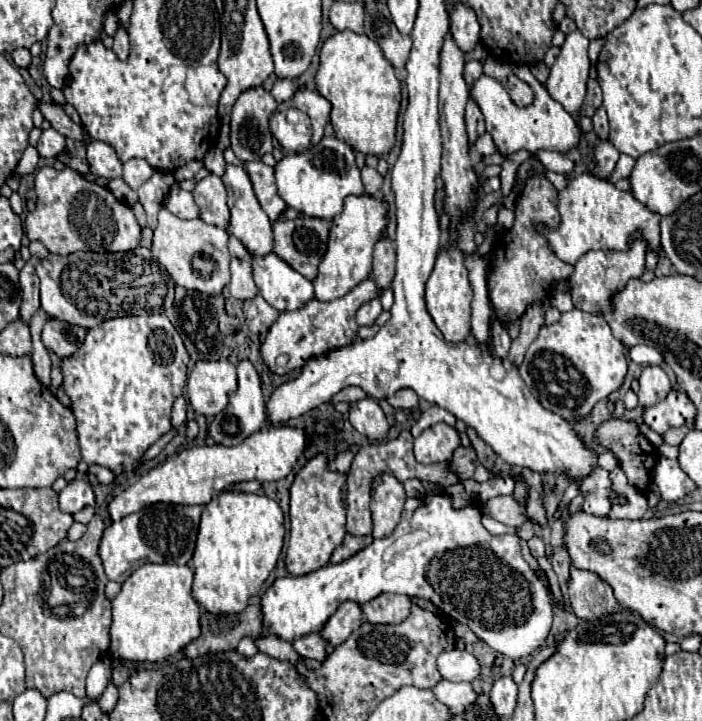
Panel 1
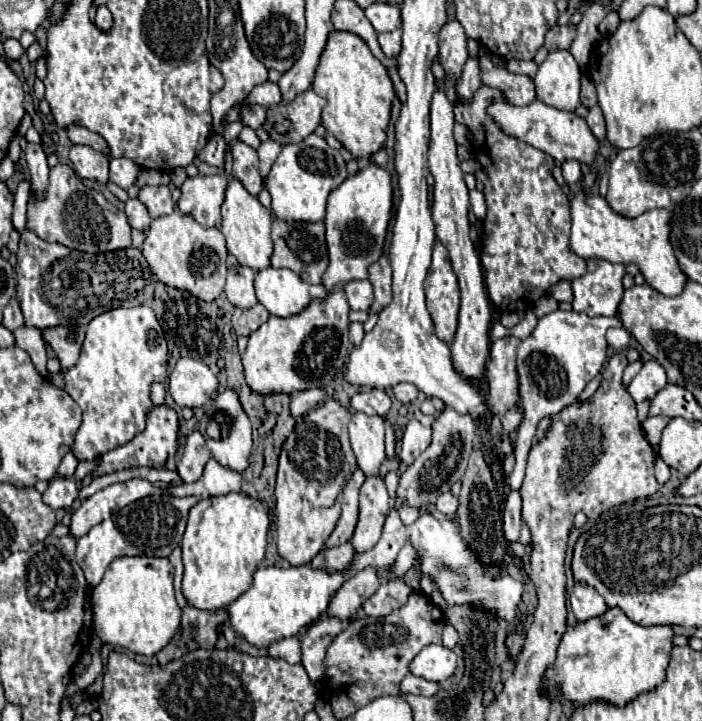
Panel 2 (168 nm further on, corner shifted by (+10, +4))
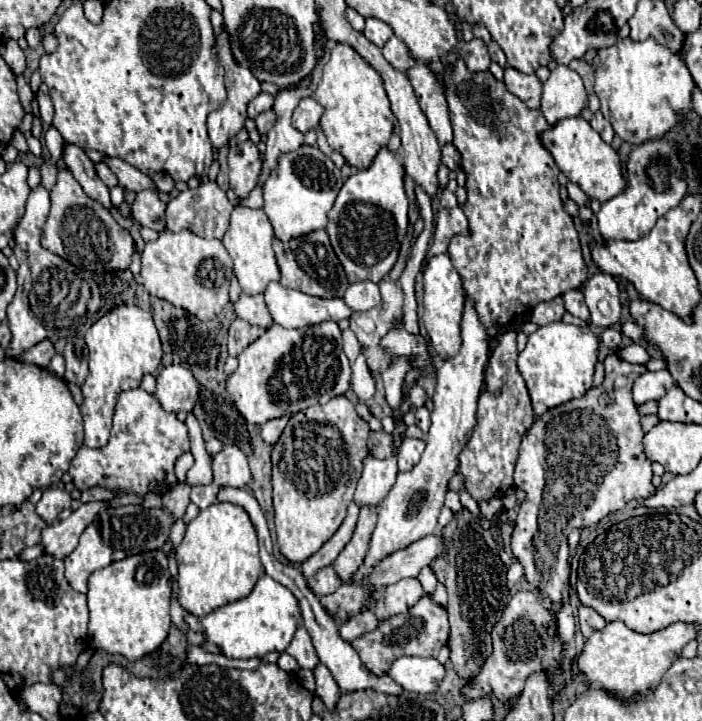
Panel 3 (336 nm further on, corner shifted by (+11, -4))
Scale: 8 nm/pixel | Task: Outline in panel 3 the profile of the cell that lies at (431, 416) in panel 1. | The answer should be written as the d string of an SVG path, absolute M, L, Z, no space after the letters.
M426 406L416 408L414 414L416 414L416 426L426 434L428 428L430 428L430 412L428 412L428 408Z

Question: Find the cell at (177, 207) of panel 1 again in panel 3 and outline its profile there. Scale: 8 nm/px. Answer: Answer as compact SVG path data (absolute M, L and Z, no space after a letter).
M144 190L144 192L136 194L132 218L136 222L140 222L142 226L148 226L156 232L164 232L166 230L164 212L166 212L166 204L158 198L158 194L154 190Z

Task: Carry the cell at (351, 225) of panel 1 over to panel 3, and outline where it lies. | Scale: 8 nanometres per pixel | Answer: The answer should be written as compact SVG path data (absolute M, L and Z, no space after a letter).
M382 148L372 166L352 174L338 192L334 208L328 216L330 222L326 232L350 284L360 280L380 282L398 258L400 242L408 226L408 200L402 176L404 166L398 162L396 154Z

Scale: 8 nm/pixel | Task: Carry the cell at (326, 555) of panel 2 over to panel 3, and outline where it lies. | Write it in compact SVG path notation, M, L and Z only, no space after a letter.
M326 566L326 568L318 570L312 578L308 578L308 586L318 596L336 592L336 588L340 588L340 584L342 584L342 578L336 574L336 570L332 566Z

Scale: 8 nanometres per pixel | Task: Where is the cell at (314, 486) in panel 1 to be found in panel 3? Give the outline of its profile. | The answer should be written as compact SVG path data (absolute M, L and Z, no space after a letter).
M344 396L332 398L324 406L310 406L290 418L272 452L276 542L290 562L308 560L340 528L348 506L348 464L350 480L358 478L362 460L368 456L368 434L368 424Z

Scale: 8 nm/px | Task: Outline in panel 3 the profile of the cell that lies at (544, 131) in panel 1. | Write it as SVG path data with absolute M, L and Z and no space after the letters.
M576 116L576 118L558 120L554 126L546 128L540 138L542 146L554 156L556 166L568 176L570 182L578 184L590 198L606 202L624 190L626 182L622 176L618 152L610 144L606 144L584 118Z

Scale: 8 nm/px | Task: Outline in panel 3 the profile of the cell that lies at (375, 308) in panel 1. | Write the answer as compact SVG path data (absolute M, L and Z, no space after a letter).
M370 280L350 284L346 294L344 294L344 302L348 304L348 308L352 308L352 312L368 312L368 310L372 310L376 304L380 304L378 284L370 282Z

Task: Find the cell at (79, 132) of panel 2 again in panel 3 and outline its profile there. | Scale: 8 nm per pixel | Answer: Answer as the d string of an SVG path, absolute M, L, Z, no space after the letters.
M106 156L102 162L108 164L108 168L112 168L112 172L118 176L120 180L120 186L126 188L126 190L132 190L132 192L140 192L140 190L156 190L154 188L154 182L150 180L150 176L142 174L140 170L136 170L134 166L126 164L124 160L116 158L116 156Z

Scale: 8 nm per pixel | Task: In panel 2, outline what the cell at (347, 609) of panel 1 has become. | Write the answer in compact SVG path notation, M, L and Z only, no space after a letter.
M373 566L359 570L355 576L345 580L345 584L341 584L341 588L333 594L327 614L337 616L341 620L353 618L357 614L357 608L369 596L373 596L379 586L381 586L381 576Z

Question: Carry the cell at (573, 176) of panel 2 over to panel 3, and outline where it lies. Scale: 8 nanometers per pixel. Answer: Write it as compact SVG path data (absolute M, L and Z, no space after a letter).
M568 182L566 184L566 188L568 188L568 196L578 204L578 206L582 206L582 204L588 204L588 196L582 192L582 188L578 186L578 184L572 184L572 182Z

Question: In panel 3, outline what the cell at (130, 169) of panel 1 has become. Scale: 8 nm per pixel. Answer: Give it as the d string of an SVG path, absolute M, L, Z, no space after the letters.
M96 164L96 172L98 172L98 176L102 178L102 182L108 186L108 188L114 188L114 186L118 186L118 180L116 180L116 176L114 176L114 172L106 166L106 164Z

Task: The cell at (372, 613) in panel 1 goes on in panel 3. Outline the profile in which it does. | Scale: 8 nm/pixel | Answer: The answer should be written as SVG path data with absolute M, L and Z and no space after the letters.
M404 578L396 584L390 584L384 588L382 598L376 604L376 616L378 620L388 620L396 614L408 612L420 598L424 596L424 590L416 578Z

